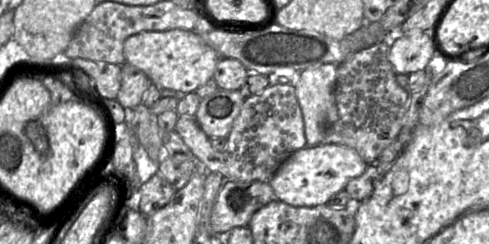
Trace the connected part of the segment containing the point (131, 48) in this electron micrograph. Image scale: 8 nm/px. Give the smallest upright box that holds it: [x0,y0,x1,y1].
[123,30,220,93]

